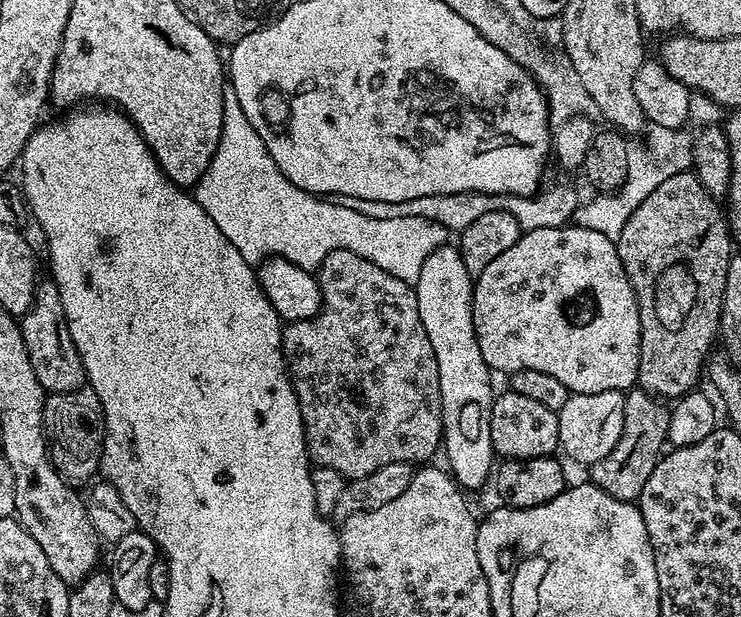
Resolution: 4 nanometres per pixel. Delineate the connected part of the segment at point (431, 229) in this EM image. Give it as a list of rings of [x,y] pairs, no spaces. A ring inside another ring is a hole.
[[[228,86],[224,90],[224,109],[222,110],[222,138],[218,138],[218,150],[214,150],[214,158],[210,158],[210,166],[206,166],[206,174],[194,186],[194,195],[202,210],[214,218],[214,226],[226,234],[230,246],[246,258],[253,266],[259,265],[269,257],[280,257],[289,260],[294,266],[316,270],[334,250],[350,250],[366,262],[374,262],[374,266],[382,266],[386,274],[394,274],[394,278],[402,278],[402,282],[415,285],[418,274],[422,274],[422,266],[426,258],[434,254],[434,250],[445,247],[449,243],[450,233],[438,222],[430,222],[430,218],[370,218],[366,214],[358,214],[358,210],[346,210],[346,206],[338,206],[335,199],[321,198],[311,192],[302,190],[278,170],[278,162],[270,158],[270,150],[266,150],[266,142],[258,135],[258,130],[250,126],[250,118],[242,110],[238,102],[238,94]]]

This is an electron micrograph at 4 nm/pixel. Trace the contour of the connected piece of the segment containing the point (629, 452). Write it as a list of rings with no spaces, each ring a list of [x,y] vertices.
[[[636,386],[624,397],[624,425],[622,438],[618,438],[618,446],[606,454],[597,464],[591,465],[591,483],[596,484],[606,494],[619,500],[639,501],[642,486],[646,486],[650,474],[654,474],[654,466],[660,461],[668,444],[668,427],[670,426],[670,408],[663,399],[657,398],[643,388]]]

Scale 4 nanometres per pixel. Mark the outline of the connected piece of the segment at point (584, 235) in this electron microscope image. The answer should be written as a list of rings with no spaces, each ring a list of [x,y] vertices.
[[[555,226],[524,232],[518,242],[510,246],[510,250],[498,254],[498,258],[494,258],[494,262],[490,262],[490,266],[486,266],[486,270],[482,270],[482,274],[475,277],[472,285],[472,321],[478,346],[482,350],[482,358],[486,358],[489,369],[496,374],[511,374],[518,370],[542,370],[542,374],[558,378],[558,382],[562,382],[562,386],[566,386],[572,394],[602,394],[606,390],[627,393],[640,379],[640,315],[636,295],[618,258],[616,241],[598,234],[595,230],[569,227]]]

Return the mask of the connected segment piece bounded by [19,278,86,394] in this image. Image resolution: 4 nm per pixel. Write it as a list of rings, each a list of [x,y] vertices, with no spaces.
[[[45,278],[37,283],[30,310],[19,325],[26,342],[26,354],[30,354],[30,366],[34,366],[34,375],[45,393],[69,392],[85,387],[82,358],[74,346],[74,338],[70,338],[70,326],[62,310],[62,294],[58,294],[55,280]]]

